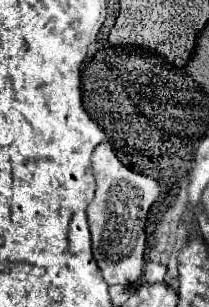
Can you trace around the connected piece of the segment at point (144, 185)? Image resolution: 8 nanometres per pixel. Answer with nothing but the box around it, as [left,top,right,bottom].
[87,140,159,286]

